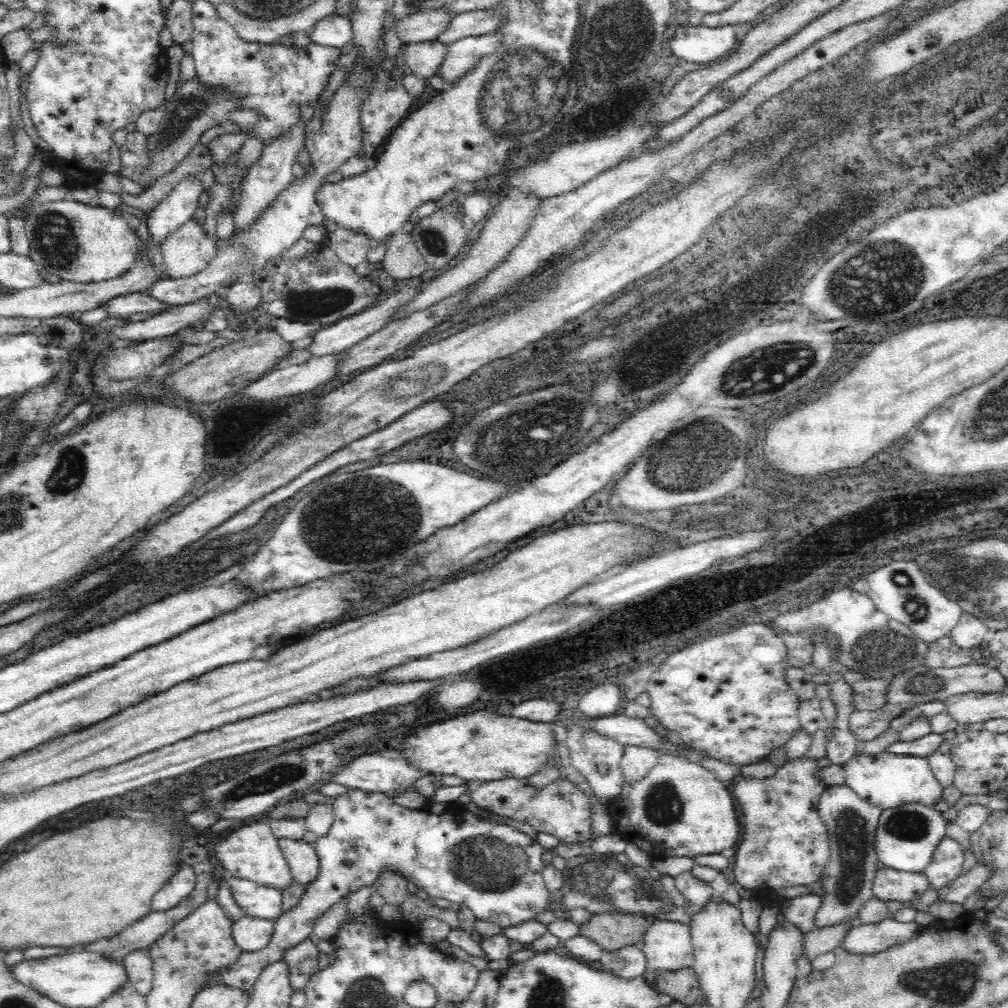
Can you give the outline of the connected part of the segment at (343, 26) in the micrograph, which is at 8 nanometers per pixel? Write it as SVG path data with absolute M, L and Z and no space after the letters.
M336 13L324 16L312 26L312 29L308 31L308 36L316 45L340 49L352 40L350 21Z

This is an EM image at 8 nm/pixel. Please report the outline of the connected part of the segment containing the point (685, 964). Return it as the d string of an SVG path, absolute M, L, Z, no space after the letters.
M665 916L658 917L648 928L640 946L646 957L646 968L641 977L656 991L657 988L655 988L655 982L653 980L658 971L675 971L693 966L694 953L693 944L691 943L690 927L678 921L670 921Z

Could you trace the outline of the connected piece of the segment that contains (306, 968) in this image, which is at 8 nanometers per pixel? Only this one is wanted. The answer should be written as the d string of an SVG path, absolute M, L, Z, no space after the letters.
M310 939L303 940L284 952L281 959L288 967L289 981L293 991L305 990L312 979L312 974L318 970L318 954L318 948Z

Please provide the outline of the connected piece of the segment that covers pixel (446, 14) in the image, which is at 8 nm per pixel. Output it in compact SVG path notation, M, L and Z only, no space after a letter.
M444 6L410 13L397 22L398 36L407 45L436 40L448 28L454 14Z

